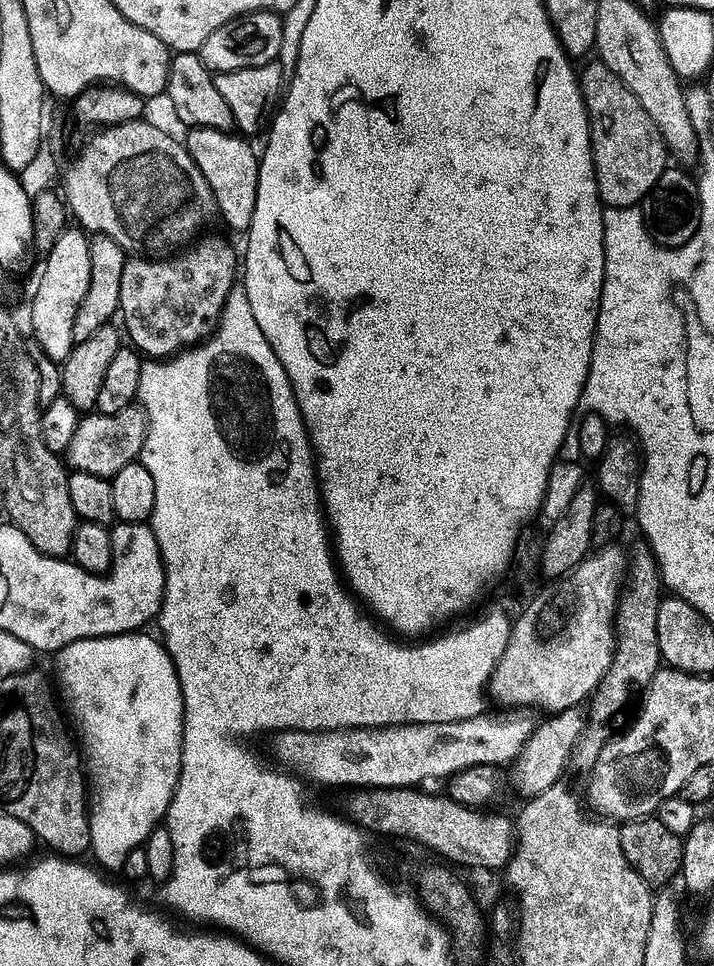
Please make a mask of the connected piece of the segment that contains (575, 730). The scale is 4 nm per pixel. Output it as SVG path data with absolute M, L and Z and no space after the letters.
M583 707L571 708L565 712L555 713L545 720L548 721L537 727L530 742L526 742L526 746L510 768L512 780L516 783L517 790L524 795L525 801L533 800L538 794L546 794L546 790L550 790L557 782L565 779L572 763L572 755L576 753L576 747L580 745L580 740L584 736L586 712Z

